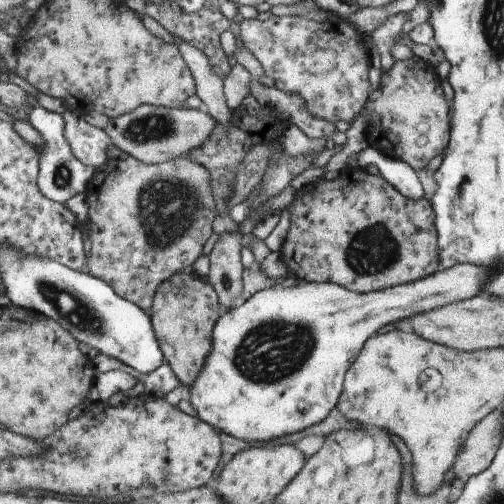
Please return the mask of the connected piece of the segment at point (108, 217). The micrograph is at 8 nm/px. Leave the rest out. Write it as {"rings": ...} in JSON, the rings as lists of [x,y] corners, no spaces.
{"rings":[[[128,155],[128,157],[123,160],[113,159],[98,167],[97,174],[86,194],[86,203],[89,208],[87,226],[89,228],[89,235],[91,236],[90,259],[86,271],[91,274],[91,276],[96,276],[101,280],[105,280],[107,284],[112,284],[113,288],[116,289],[122,297],[125,297],[125,300],[130,300],[140,305],[141,310],[148,312],[151,312],[153,308],[157,291],[159,291],[160,288],[164,286],[164,283],[167,283],[172,276],[179,274],[179,272],[187,272],[191,266],[197,262],[197,258],[203,256],[203,248],[205,248],[207,240],[209,240],[217,230],[216,223],[219,221],[217,211],[220,204],[215,194],[213,194],[212,173],[209,172],[208,168],[205,168],[205,166],[202,166],[202,164],[199,164],[197,161],[192,161],[188,157],[176,158],[175,160],[155,164],[147,164],[144,161],[137,160],[137,157],[131,155]]]}

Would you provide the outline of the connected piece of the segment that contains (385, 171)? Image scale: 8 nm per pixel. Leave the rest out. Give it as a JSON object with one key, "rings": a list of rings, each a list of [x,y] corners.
{"rings":[[[367,149],[364,151],[362,163],[372,161],[378,168],[379,174],[385,179],[387,184],[397,189],[397,192],[409,198],[409,200],[419,200],[423,198],[423,190],[419,178],[411,167],[397,158],[387,157],[376,153],[375,150]]]}

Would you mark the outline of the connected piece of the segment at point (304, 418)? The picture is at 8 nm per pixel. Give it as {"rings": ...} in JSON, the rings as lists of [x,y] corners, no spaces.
{"rings":[[[456,264],[451,268],[447,268],[447,270],[439,269],[437,272],[433,272],[433,274],[412,283],[395,285],[368,293],[349,292],[349,289],[341,288],[341,285],[332,282],[316,283],[305,281],[303,286],[294,285],[291,288],[283,288],[283,286],[275,284],[271,288],[254,294],[250,299],[246,299],[242,305],[232,311],[223,313],[222,317],[217,321],[213,331],[213,352],[209,356],[208,362],[205,363],[205,368],[201,371],[197,382],[193,384],[193,388],[188,390],[190,402],[201,420],[220,430],[223,434],[228,434],[245,442],[269,442],[306,429],[327,418],[327,414],[336,406],[337,399],[343,390],[344,375],[347,374],[357,355],[363,350],[363,344],[367,342],[370,336],[375,335],[376,330],[397,320],[429,312],[433,308],[441,308],[441,306],[447,306],[447,304],[453,304],[453,302],[461,302],[461,300],[479,296],[477,292],[479,292],[479,286],[483,282],[485,282],[485,270],[483,268],[475,268],[475,266],[469,266],[469,264]]]}

